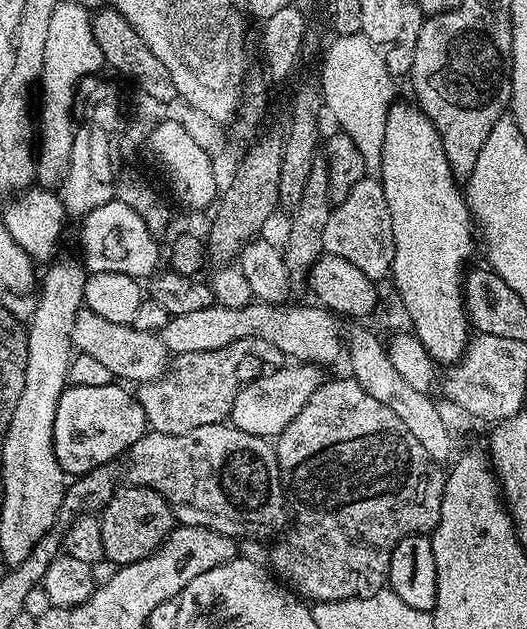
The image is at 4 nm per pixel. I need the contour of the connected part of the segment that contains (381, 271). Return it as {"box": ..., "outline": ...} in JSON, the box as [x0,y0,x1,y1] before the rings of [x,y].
{"box":[323,178,395,281],"outline":[[[376,178],[361,179],[343,202],[330,210],[327,229],[323,229],[323,245],[324,254],[343,257],[343,261],[349,261],[371,280],[381,281],[392,272],[395,237],[391,229],[391,209],[387,209],[387,197]]]}

